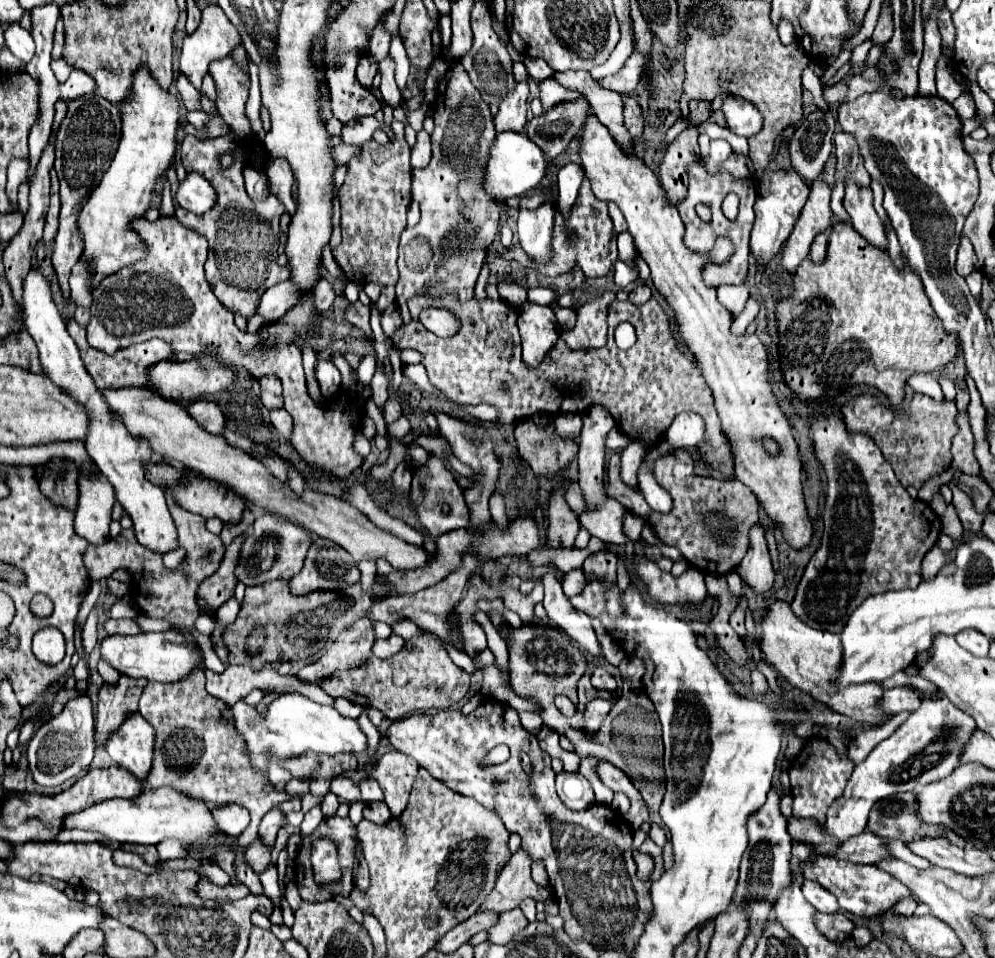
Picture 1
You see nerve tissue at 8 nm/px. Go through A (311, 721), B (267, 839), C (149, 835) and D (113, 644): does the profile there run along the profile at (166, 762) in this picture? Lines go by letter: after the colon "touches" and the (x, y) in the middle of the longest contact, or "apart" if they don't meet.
A: touches (245, 744)
B: touches (261, 820)
C: touches (182, 791)
D: touches (178, 681)

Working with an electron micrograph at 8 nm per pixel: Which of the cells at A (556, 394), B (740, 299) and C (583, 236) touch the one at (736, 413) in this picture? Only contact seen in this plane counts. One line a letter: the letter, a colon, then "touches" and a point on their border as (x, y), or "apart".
A: touches (715, 409)
B: touches (722, 303)
C: touches (593, 192)

